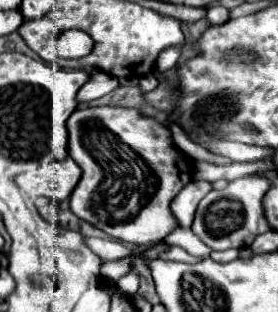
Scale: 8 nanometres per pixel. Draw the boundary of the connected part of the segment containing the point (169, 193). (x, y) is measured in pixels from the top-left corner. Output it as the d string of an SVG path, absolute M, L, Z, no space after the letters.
M78 108L68 118L68 152L82 168L82 178L70 198L70 210L78 218L90 222L116 240L132 242L136 246L160 242L178 226L170 212L170 202L188 182L188 174L186 168L180 166L180 150L174 146L168 128L132 108Z

